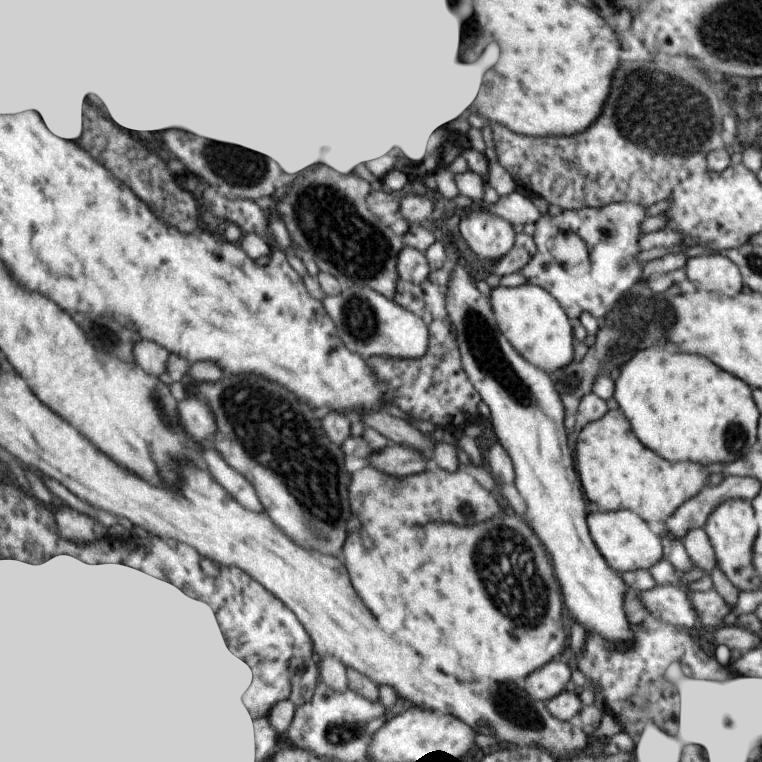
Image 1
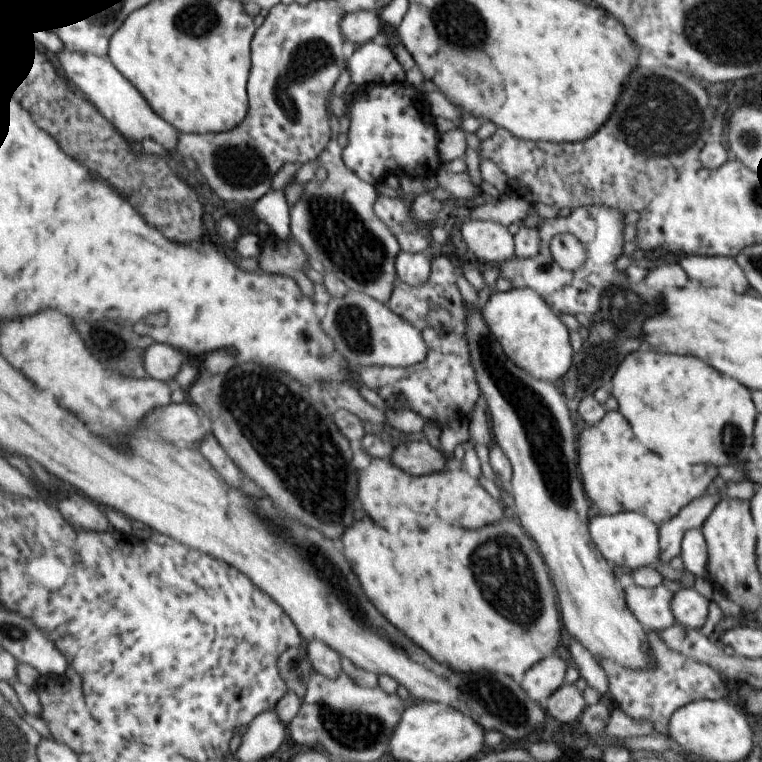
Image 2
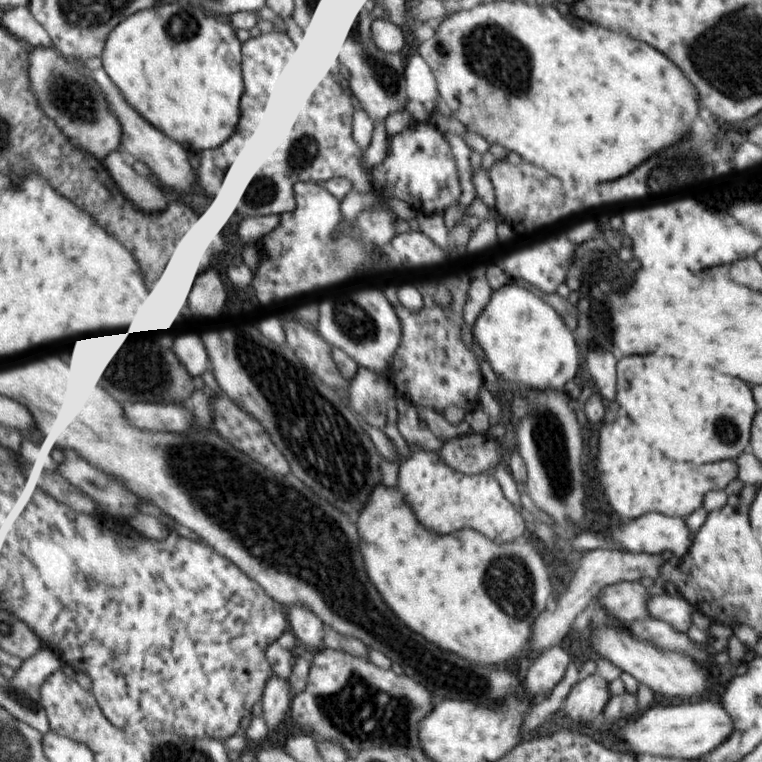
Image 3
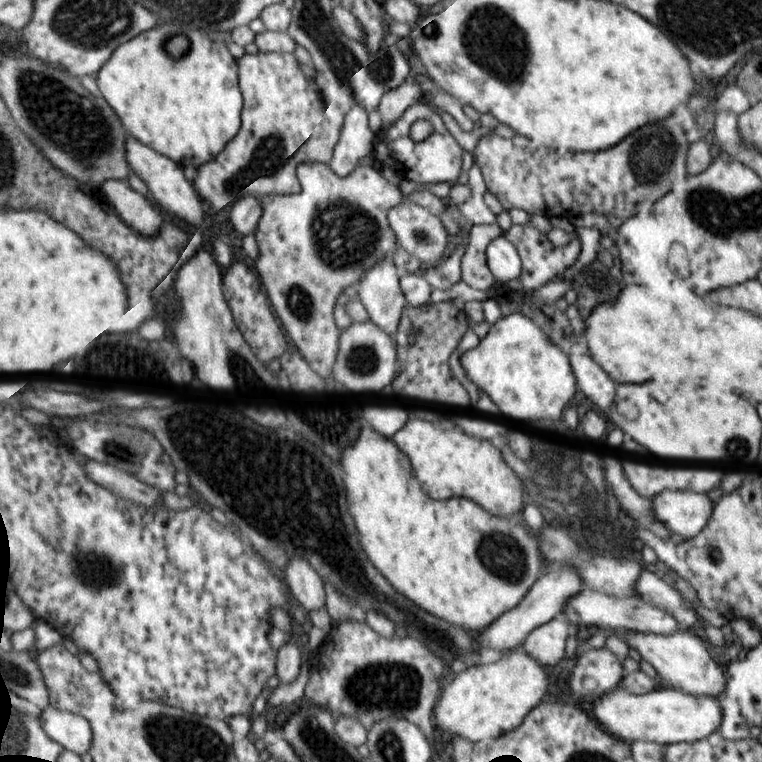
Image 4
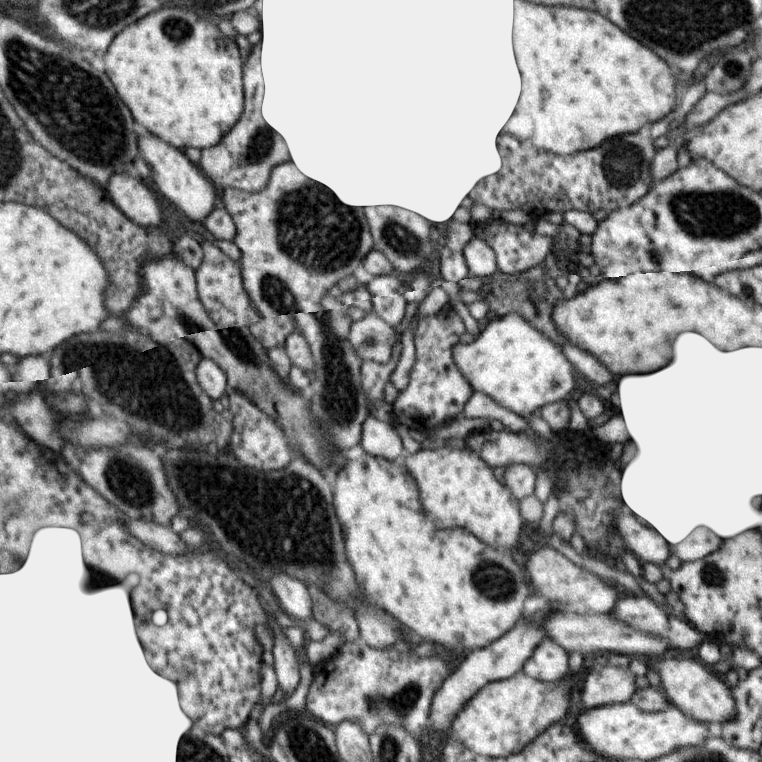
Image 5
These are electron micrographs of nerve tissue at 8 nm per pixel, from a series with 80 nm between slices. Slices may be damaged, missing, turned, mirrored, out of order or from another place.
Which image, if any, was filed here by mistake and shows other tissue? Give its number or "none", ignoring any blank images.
none

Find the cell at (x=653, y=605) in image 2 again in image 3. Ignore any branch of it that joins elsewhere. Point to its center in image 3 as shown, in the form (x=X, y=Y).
(x=628, y=600)

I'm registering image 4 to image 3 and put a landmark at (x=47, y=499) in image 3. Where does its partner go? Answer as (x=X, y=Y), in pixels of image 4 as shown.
(x=63, y=472)

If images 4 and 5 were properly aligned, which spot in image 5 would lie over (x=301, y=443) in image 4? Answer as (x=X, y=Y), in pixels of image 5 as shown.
(x=300, y=483)

